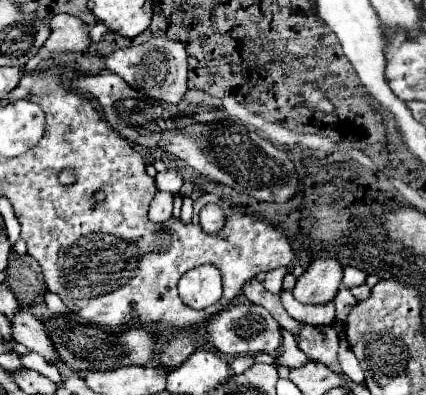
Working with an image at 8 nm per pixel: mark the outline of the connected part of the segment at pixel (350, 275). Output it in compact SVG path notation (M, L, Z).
M348 266L348 268L344 270L344 280L342 280L342 284L344 284L346 288L360 286L364 280L366 280L366 272L364 272L364 270L354 268L354 266Z

